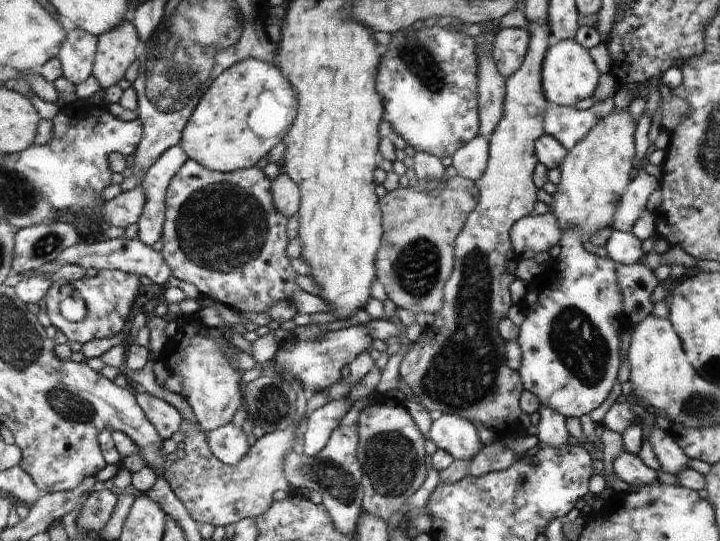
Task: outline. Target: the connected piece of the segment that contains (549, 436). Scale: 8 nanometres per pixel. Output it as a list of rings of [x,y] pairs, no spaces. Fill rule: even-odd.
[[[550,406],[541,407],[538,410],[540,420],[537,424],[537,438],[543,446],[564,446],[568,443],[568,431],[566,430],[566,418],[552,410]]]

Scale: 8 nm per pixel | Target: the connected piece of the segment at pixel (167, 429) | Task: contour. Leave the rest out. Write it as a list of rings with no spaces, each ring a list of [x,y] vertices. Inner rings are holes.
[[[147,391],[138,394],[137,399],[145,409],[146,416],[149,416],[152,424],[156,425],[165,441],[172,439],[176,432],[182,429],[184,416],[170,402],[153,396]]]

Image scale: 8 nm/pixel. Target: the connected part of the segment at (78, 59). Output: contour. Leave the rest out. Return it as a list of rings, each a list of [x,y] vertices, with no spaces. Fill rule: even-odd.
[[[72,27],[70,38],[66,40],[59,56],[67,79],[75,85],[88,82],[94,76],[98,51],[99,36]]]

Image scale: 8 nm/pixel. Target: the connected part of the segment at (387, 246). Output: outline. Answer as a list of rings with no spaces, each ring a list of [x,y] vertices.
[[[460,175],[447,178],[445,188],[438,196],[411,187],[397,188],[388,191],[382,197],[382,212],[384,213],[384,238],[382,252],[378,253],[378,281],[382,283],[386,294],[395,306],[408,310],[412,314],[430,312],[436,314],[444,306],[444,286],[449,282],[454,270],[454,243],[458,232],[462,230],[466,218],[480,202],[480,189],[475,182]]]

